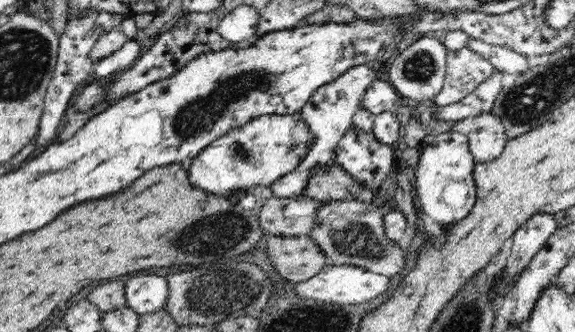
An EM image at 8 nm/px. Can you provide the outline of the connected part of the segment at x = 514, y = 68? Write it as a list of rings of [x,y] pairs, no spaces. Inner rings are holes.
[[[470,39],[467,47],[487,58],[495,66],[495,70],[501,70],[504,73],[518,76],[532,68],[526,56],[506,46],[496,46],[483,40]]]

